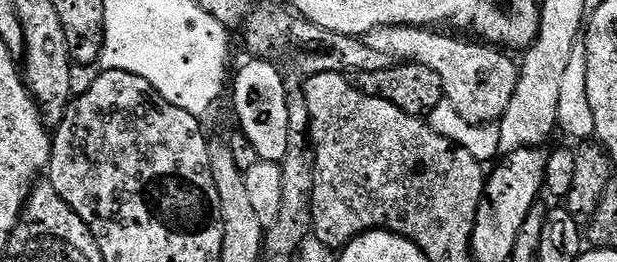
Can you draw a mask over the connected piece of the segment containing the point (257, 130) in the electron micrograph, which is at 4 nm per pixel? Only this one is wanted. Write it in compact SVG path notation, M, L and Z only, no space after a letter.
M247 60L235 78L235 114L239 117L238 129L253 144L256 159L264 162L282 163L287 141L288 87L283 87L283 78L274 61Z

